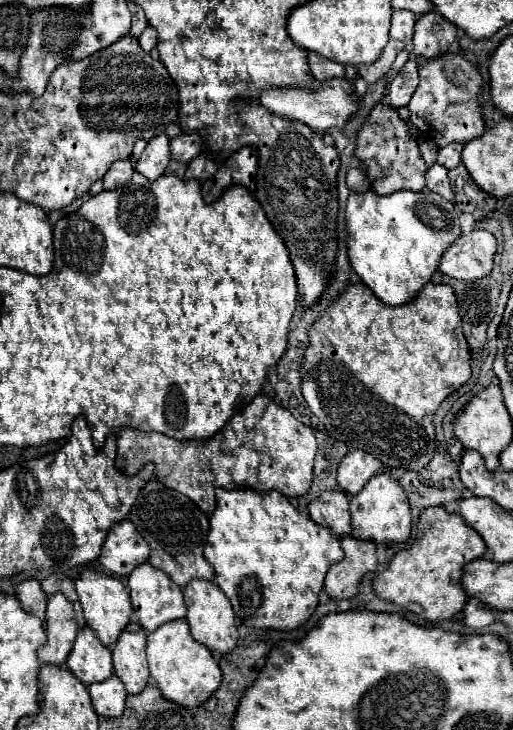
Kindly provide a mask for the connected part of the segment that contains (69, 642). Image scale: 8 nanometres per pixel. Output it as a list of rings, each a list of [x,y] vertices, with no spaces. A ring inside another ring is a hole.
[[[61,593],[53,595],[47,601],[45,631],[47,631],[47,645],[39,649],[39,661],[63,667],[73,649],[79,627],[75,623],[73,605]]]

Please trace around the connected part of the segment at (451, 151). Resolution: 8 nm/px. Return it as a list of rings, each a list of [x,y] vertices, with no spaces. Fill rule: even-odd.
[[[451,143],[451,145],[443,147],[443,149],[439,149],[437,163],[441,163],[447,169],[455,169],[461,163],[461,151],[463,151],[461,143]]]

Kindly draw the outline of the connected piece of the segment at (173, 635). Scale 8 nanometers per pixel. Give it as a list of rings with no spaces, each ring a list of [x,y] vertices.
[[[185,619],[165,623],[157,631],[149,633],[147,637],[147,661],[151,679],[161,689],[161,695],[167,701],[173,701],[177,705],[185,705],[187,709],[203,705],[213,691],[217,691],[221,683],[221,669],[217,661],[213,659],[211,651],[197,643],[191,637],[189,625]]]

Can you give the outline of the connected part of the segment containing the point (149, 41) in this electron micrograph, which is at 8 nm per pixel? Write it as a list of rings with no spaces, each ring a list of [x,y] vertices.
[[[147,27],[139,37],[139,45],[149,53],[155,47],[155,43],[157,43],[157,31],[153,27]]]

